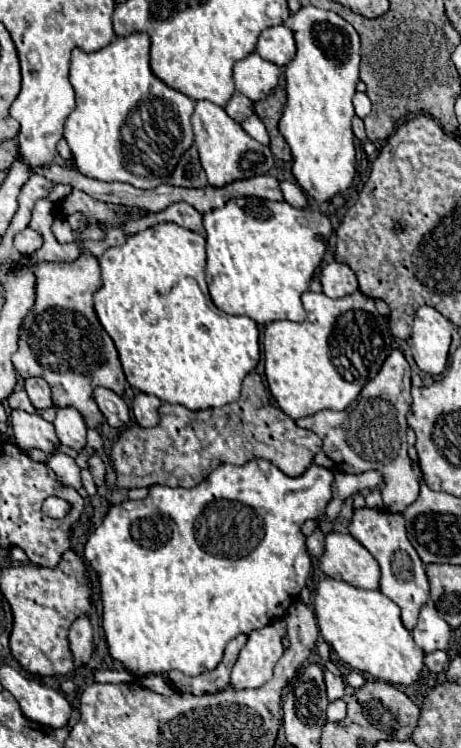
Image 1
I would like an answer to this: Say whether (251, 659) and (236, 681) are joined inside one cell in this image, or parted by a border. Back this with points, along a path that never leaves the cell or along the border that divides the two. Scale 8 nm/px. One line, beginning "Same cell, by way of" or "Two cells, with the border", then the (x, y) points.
Same cell, by way of (237, 675)

